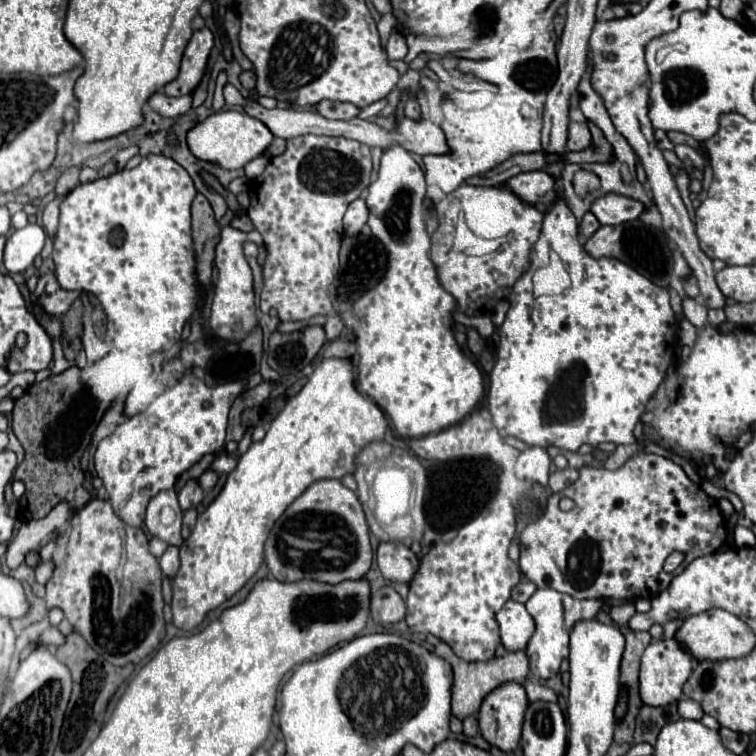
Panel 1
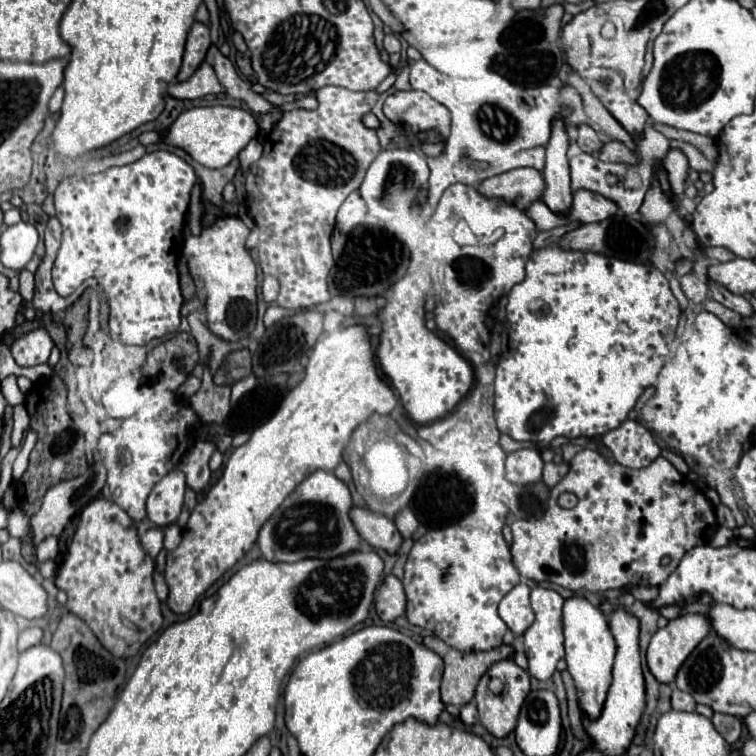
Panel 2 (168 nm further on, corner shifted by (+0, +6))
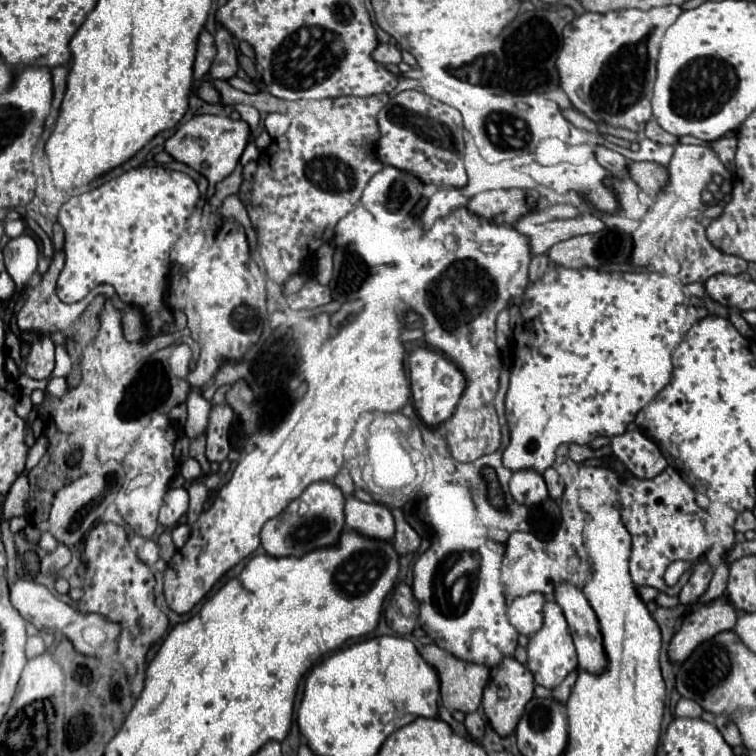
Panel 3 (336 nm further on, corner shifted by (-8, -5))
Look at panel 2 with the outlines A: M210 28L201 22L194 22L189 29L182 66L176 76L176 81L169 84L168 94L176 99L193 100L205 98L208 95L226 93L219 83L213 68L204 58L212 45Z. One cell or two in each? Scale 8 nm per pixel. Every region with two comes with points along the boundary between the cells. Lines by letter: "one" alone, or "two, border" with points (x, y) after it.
A: two, border (203, 60), (189, 77), (183, 81), (176, 81)

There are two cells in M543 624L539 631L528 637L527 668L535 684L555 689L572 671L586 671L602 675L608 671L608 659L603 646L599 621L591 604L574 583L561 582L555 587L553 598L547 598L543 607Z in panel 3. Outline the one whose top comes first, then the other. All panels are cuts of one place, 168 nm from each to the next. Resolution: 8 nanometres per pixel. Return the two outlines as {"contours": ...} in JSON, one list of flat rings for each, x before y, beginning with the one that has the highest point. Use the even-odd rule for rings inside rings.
{"contours":[[[570,581,561,582,555,587,553,599,561,606,561,610,565,614,573,645,577,652,578,671,586,671,591,675,606,673,608,671,608,659,605,646,603,646,603,635,595,611,592,610,591,604,587,603,587,597,583,595,583,591,577,589,577,586]],[[547,598,543,607,543,618,543,624,539,631,528,637,526,666,531,671,536,685,553,690,572,671,578,670,578,658,565,614,555,599]]]}

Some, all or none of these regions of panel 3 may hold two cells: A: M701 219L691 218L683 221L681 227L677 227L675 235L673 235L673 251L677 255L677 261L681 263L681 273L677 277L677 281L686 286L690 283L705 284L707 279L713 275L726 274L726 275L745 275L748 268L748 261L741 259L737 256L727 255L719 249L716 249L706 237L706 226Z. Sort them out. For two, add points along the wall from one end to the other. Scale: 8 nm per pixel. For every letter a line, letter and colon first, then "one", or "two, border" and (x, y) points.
A: one

